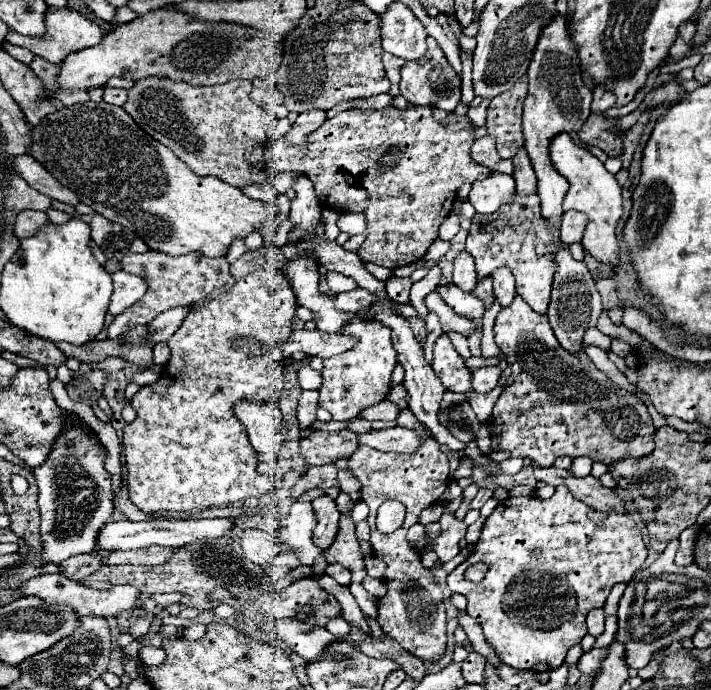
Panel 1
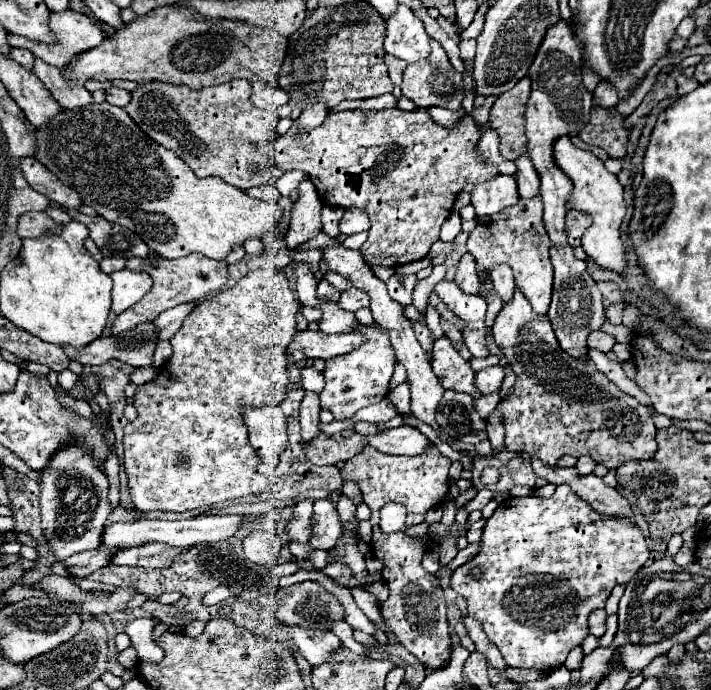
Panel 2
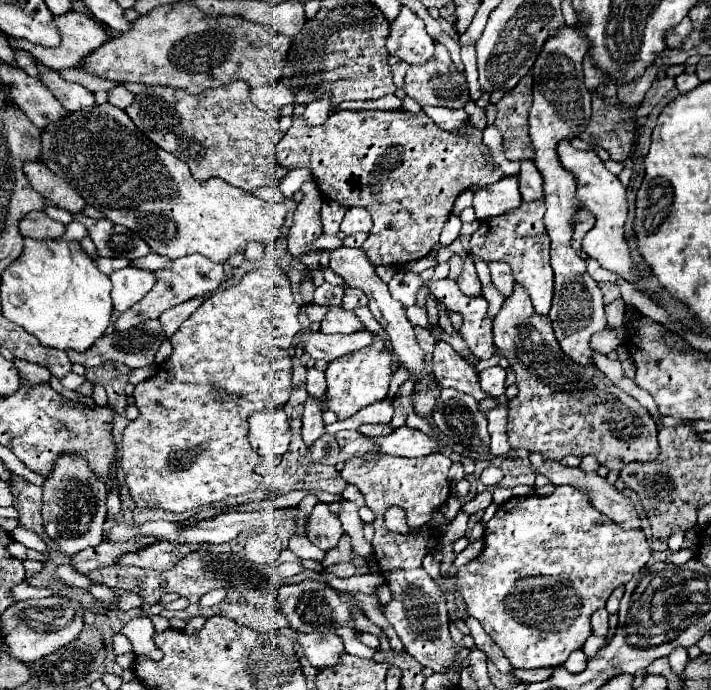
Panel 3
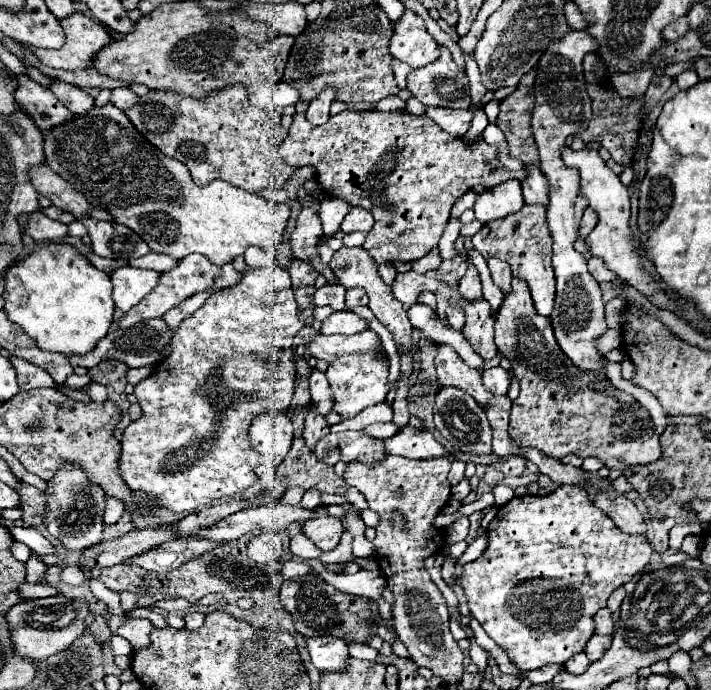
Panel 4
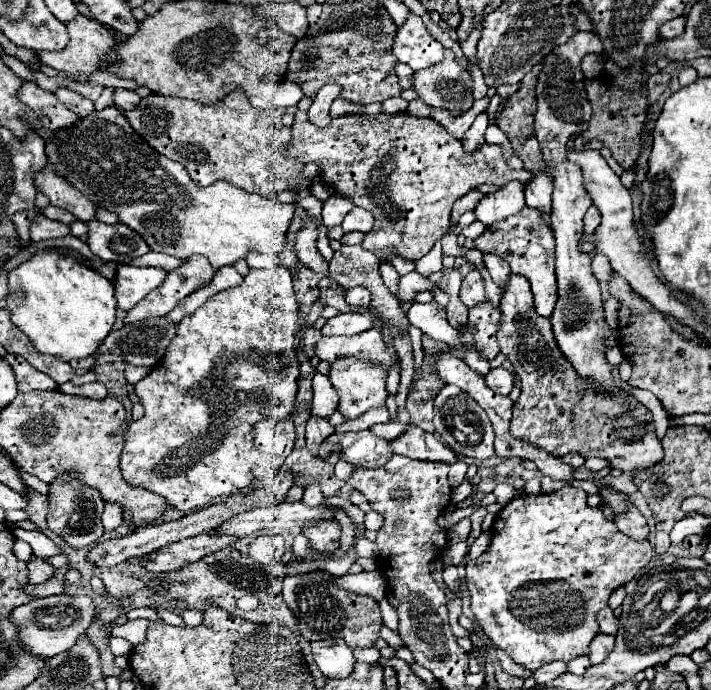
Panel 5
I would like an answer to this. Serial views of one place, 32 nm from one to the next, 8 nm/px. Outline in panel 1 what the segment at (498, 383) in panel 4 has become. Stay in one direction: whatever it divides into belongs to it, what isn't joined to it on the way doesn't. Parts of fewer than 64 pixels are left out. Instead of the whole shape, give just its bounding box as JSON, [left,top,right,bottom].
[472,366,502,392]

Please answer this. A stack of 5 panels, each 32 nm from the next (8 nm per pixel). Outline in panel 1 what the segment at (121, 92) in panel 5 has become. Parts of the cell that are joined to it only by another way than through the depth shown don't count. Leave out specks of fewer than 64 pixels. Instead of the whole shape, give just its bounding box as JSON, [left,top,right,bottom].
[104,88,128,106]

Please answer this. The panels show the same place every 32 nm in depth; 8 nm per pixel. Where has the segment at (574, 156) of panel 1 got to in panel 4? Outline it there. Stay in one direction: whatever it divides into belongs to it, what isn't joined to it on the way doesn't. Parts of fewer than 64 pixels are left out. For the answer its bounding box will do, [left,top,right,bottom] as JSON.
[564,146,680,314]

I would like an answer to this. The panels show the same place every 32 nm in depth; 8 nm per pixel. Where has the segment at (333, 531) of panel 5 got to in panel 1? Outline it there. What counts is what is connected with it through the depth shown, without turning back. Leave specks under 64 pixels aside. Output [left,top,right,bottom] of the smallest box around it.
[312,496,340,548]

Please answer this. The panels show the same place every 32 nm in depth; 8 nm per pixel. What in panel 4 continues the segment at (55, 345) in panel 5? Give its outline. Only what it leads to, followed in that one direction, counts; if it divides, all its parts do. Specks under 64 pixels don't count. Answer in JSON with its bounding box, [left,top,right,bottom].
[2,216,112,358]

